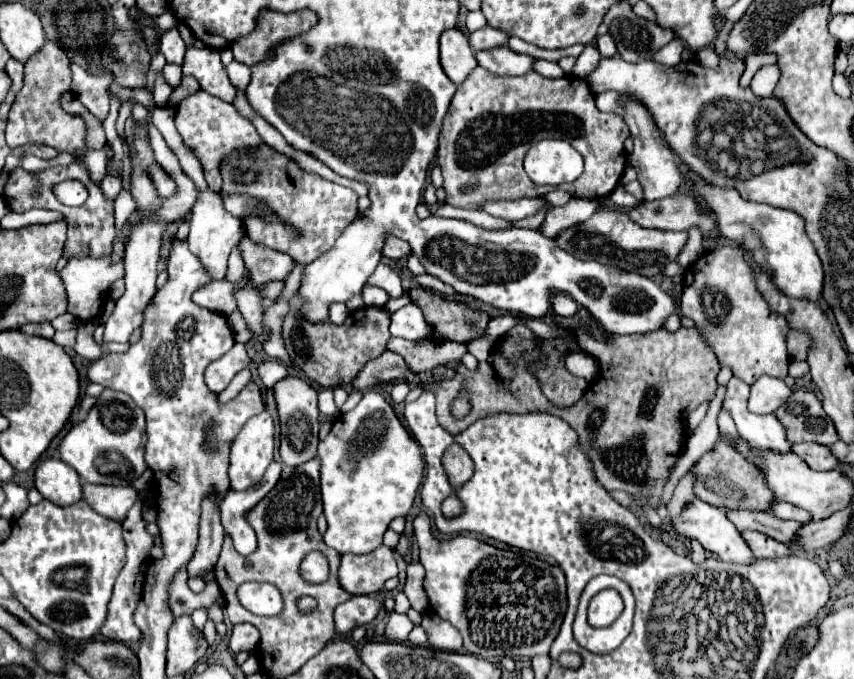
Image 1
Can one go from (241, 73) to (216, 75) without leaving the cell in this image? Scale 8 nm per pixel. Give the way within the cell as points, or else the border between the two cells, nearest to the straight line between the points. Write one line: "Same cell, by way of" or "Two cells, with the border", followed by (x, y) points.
Two cells, with the border (225, 66), (228, 77), (230, 78), (230, 81), (232, 82), (232, 85), (236, 88), (237, 92)

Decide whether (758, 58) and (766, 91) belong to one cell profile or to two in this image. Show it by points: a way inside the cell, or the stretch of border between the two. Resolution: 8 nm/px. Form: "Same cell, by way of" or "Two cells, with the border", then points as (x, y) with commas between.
Two cells, with the border (750, 86), (752, 77), (754, 77), (756, 71), (758, 71), (760, 67), (765, 67), (768, 65), (777, 65)

